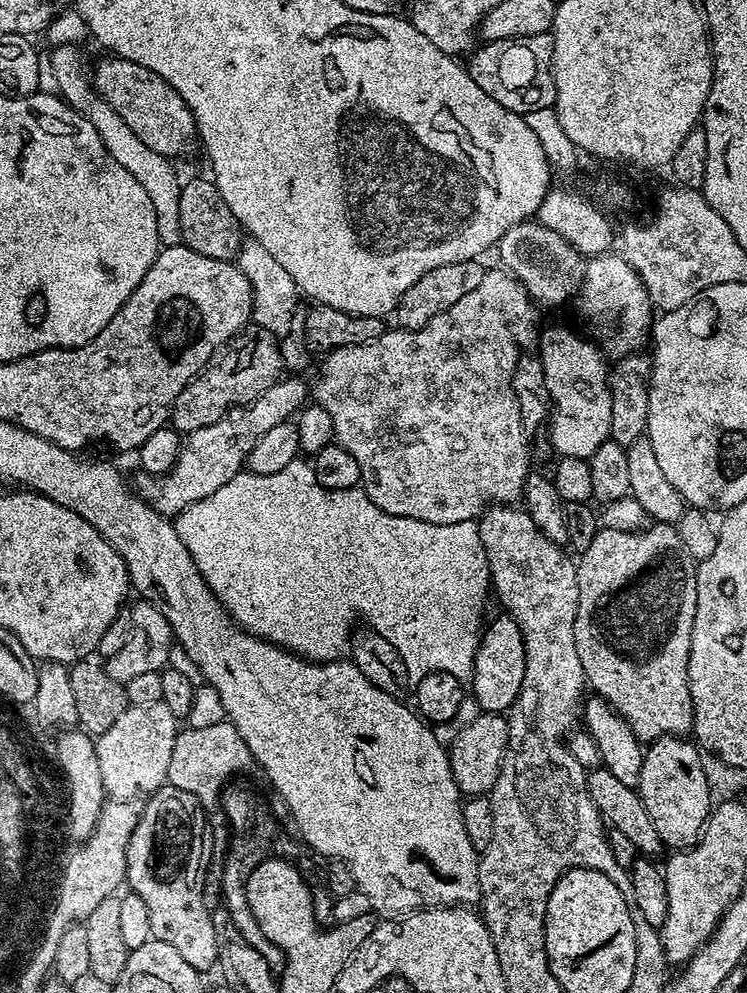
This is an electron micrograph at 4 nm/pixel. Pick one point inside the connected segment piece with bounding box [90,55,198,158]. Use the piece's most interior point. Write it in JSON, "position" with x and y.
{"position":[159,116]}

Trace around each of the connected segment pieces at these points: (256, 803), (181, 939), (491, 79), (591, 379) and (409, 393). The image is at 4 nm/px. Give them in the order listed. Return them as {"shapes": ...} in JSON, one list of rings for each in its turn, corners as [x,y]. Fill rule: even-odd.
{"shapes":[[[[232,782],[225,787],[220,794],[220,804],[224,808],[224,816],[228,819],[228,824],[232,827],[232,837],[228,840],[228,857],[224,860],[224,873],[220,880],[224,883],[224,893],[222,899],[228,904],[232,904],[232,916],[236,916],[236,924],[240,924],[240,931],[245,932],[248,940],[268,956],[271,965],[275,965],[275,973],[284,971],[284,952],[266,934],[262,934],[262,926],[254,922],[254,914],[250,911],[250,904],[244,904],[246,899],[246,882],[250,874],[258,865],[269,859],[272,843],[276,840],[276,816],[272,813],[272,808],[255,792],[252,788],[247,788],[244,784]]],[[[167,782],[147,800],[148,805],[142,808],[140,821],[128,843],[127,887],[132,887],[129,889],[146,902],[153,937],[166,942],[166,946],[174,946],[197,972],[207,973],[207,968],[217,967],[220,947],[214,934],[212,912],[204,901],[204,879],[212,856],[205,805],[194,794]]],[[[543,32],[526,38],[490,40],[481,43],[471,53],[472,61],[467,61],[466,67],[474,82],[478,82],[478,86],[482,86],[482,90],[486,90],[486,94],[490,94],[494,102],[506,106],[506,110],[523,114],[555,105],[556,83],[552,77],[553,54],[552,37],[549,33]]],[[[548,328],[545,332],[543,329],[539,344],[546,390],[550,390],[552,399],[550,423],[546,428],[552,448],[557,457],[587,460],[610,438],[610,368],[606,357],[591,339],[583,340],[572,328]]],[[[507,270],[500,272],[485,271],[482,282],[471,294],[466,294],[450,310],[442,310],[442,314],[434,314],[422,330],[406,330],[396,326],[385,330],[382,338],[374,338],[374,342],[362,342],[354,346],[342,346],[327,353],[323,357],[324,365],[320,368],[320,381],[314,384],[314,400],[325,408],[333,422],[335,443],[340,444],[354,459],[358,461],[364,493],[386,514],[402,518],[418,518],[422,522],[435,524],[453,524],[476,520],[484,515],[493,504],[515,505],[523,497],[524,483],[530,471],[528,465],[528,440],[522,422],[518,402],[514,398],[514,366],[522,354],[520,344],[528,344],[537,339],[536,311],[537,305],[515,276]]]]}

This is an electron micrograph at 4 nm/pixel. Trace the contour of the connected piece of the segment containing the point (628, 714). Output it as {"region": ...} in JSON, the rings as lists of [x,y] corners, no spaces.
{"region":[[[649,523],[647,528],[638,532],[623,532],[601,528],[596,533],[594,542],[585,552],[579,553],[576,573],[578,574],[578,614],[574,618],[574,646],[578,646],[578,658],[582,658],[582,670],[587,687],[592,688],[599,699],[604,700],[634,730],[634,734],[642,742],[661,740],[663,736],[687,737],[692,732],[694,722],[694,706],[690,698],[690,682],[688,681],[688,663],[690,662],[690,638],[694,630],[694,610],[698,602],[696,593],[696,570],[698,564],[691,554],[682,546],[682,538],[678,538],[678,530],[674,524]]]}

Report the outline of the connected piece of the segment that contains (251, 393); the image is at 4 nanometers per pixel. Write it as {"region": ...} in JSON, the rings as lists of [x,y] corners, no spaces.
{"region":[[[245,328],[221,355],[221,362],[215,361],[205,368],[175,399],[170,417],[171,427],[181,434],[193,432],[218,422],[230,409],[260,397],[283,377],[284,360],[278,343],[278,338],[264,328]]]}

